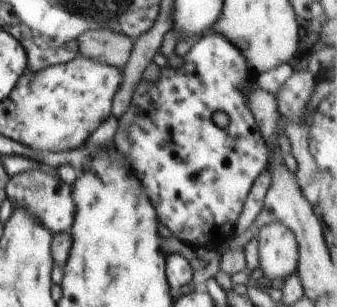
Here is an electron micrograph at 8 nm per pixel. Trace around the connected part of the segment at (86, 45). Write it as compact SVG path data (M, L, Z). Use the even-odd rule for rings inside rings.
M109 29L87 30L78 37L78 51L93 61L123 70L134 42L130 37Z

